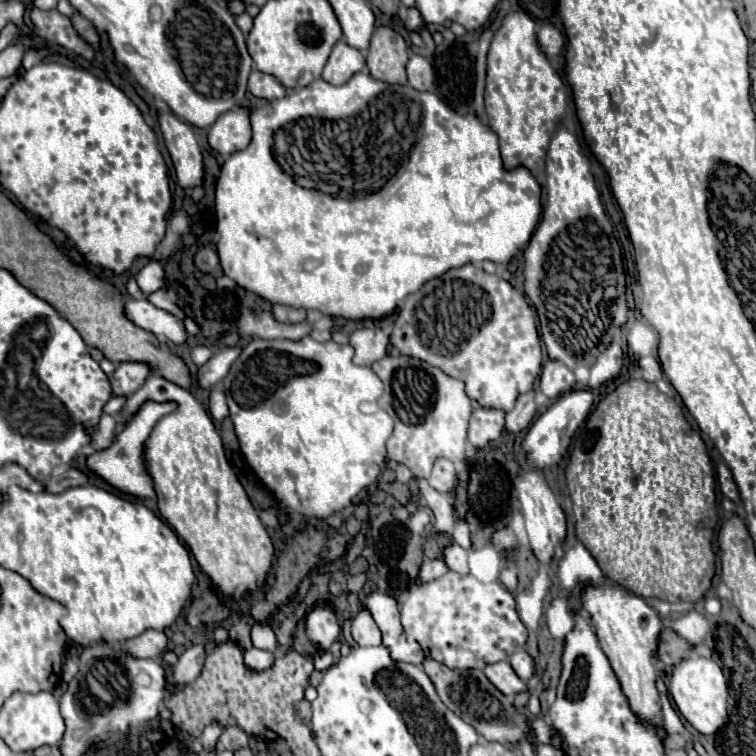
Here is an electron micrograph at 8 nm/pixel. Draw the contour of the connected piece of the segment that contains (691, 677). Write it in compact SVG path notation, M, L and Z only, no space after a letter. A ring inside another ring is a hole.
M689 656L685 660L677 660L677 666L671 674L669 696L677 708L677 712L701 734L715 734L727 718L727 696L729 688L725 688L725 674L717 662L703 656Z

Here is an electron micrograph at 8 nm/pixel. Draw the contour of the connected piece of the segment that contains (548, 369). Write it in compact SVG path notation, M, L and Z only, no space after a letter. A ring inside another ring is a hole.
M547 362L543 366L541 380L539 380L539 392L541 394L555 400L561 394L569 392L573 386L575 386L575 376L567 366L563 366L559 362Z

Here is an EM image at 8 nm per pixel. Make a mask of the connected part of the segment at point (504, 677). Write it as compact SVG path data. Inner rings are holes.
M497 662L485 668L485 676L495 684L495 688L499 688L505 696L515 696L519 692L523 692L527 686L523 680L519 680L519 676L513 672L509 662Z

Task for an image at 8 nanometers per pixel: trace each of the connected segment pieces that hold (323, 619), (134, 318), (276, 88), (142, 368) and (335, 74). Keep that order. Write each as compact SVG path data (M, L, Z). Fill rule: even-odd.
M313 608L305 618L305 632L315 646L329 650L341 634L337 612L333 608Z
M127 298L123 304L125 316L139 328L153 332L155 336L165 336L175 344L183 344L187 340L187 332L183 326L183 318L171 316L169 312L155 308L147 300L133 300Z
M253 70L249 74L247 88L255 98L263 98L263 100L277 100L277 98L283 98L285 94L291 92L289 88L283 88L279 82L275 82L273 76L267 76L259 70Z
M121 362L111 378L111 386L113 386L113 394L121 394L121 396L129 396L133 392L137 392L143 382L147 380L147 376L151 376L153 370L147 362Z
M343 38L333 46L333 52L325 64L323 70L323 80L329 84L345 84L353 74L361 72L365 66L363 54L349 46Z

